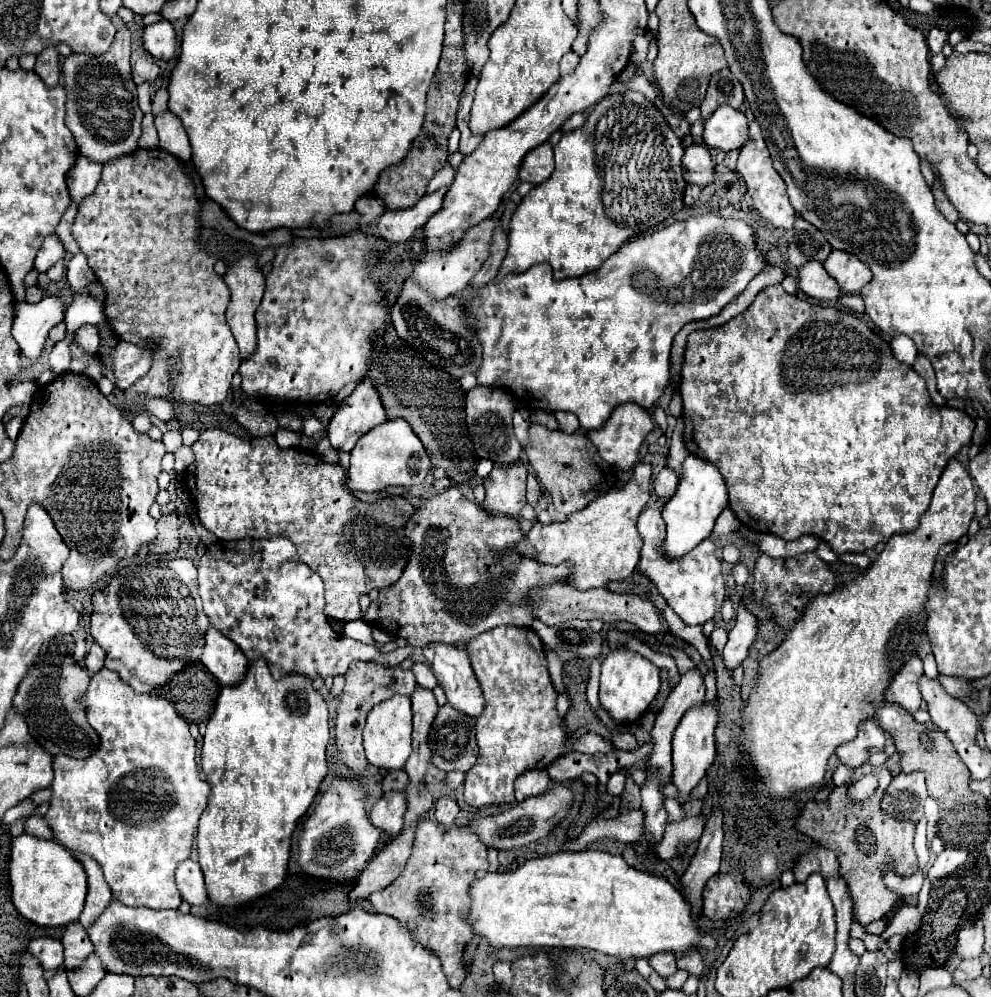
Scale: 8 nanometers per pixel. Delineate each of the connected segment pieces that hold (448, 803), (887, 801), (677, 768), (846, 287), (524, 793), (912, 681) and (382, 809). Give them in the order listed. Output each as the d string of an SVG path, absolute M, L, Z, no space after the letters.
M439 798L435 804L435 820L443 826L451 826L457 812L459 812L459 806L451 798Z
M923 772L899 774L897 778L893 778L883 796L883 810L891 816L899 816L901 820L919 822L919 818L923 816L925 800L927 800L925 774Z
M717 702L711 704L701 704L699 708L691 708L691 712L687 712L687 716L683 716L683 720L679 722L679 728L675 730L673 736L673 786L679 792L677 802L683 806L685 802L689 802L689 796L693 792L693 788L697 788L699 780L707 774L707 768L713 764L715 760L715 726L717 726Z
M841 250L831 252L831 256L825 260L825 270L831 278L837 280L845 294L857 294L873 276L867 264L863 264L857 256Z
M527 770L515 782L515 796L517 802L523 802L531 796L539 796L549 788L549 774L547 770Z
M911 656L903 668L891 678L887 690L885 690L885 702L893 702L903 706L907 712L915 712L921 706L921 692L919 692L919 676L923 674L921 658Z
M403 792L393 794L393 796L383 796L377 800L377 804L371 808L371 822L375 828L397 836L403 828L403 814L407 810L407 802Z

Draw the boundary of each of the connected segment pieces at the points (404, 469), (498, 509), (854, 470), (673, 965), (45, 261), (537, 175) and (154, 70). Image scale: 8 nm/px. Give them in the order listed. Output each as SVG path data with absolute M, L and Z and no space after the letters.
M387 420L359 438L351 452L347 470L347 488L351 492L377 492L389 486L415 486L425 480L431 470L431 460L405 420Z
M523 464L493 468L491 474L483 478L483 486L487 492L483 508L491 514L503 514L521 520L521 508L527 504L525 482L527 470Z
M781 284L765 288L761 294L757 294L755 302L743 314L731 318L723 326L701 330L695 332L695 336L689 336L679 388L683 398L685 446L691 454L695 450L699 458L707 458L717 466L719 472L723 472L729 490L729 508L735 512L739 522L747 530L771 532L783 540L797 540L803 534L813 534L831 544L833 552L837 554L865 552L869 548L875 548L875 544L887 542L891 534L915 530L921 514L929 508L939 474L943 472L949 458L953 458L961 446L971 442L975 428L973 420L965 412L935 406L929 398L925 380L913 368L907 368L907 364L899 364L891 356L887 342L871 332L863 320L835 308L811 306L809 300L787 294Z
M659 952L659 954L651 956L651 958L649 958L649 964L651 964L653 970L655 970L657 974L661 974L663 978L667 978L667 976L671 976L671 974L677 972L677 958L675 958L675 954L671 954L671 952Z
M53 234L43 242L43 246L41 246L41 250L35 258L35 270L37 272L47 272L63 256L65 256L65 248L59 242L59 238Z
M549 142L541 144L539 148L531 150L519 170L519 178L523 182L531 182L531 184L541 184L545 182L551 172L553 172L555 164L553 164L553 146Z
M135 48L131 54L131 78L139 86L143 82L153 82L159 76L159 66L143 48Z

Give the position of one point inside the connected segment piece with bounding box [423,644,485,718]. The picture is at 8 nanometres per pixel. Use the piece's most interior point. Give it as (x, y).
(451, 666)

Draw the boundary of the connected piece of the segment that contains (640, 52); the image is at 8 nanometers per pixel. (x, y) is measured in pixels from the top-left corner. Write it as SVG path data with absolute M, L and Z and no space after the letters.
M643 34L643 36L637 36L633 40L633 52L631 52L631 60L633 62L643 62L645 60L649 42L651 42L651 34Z

